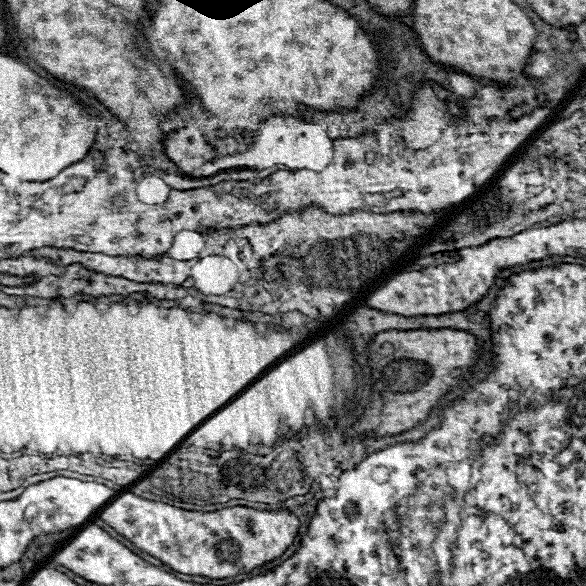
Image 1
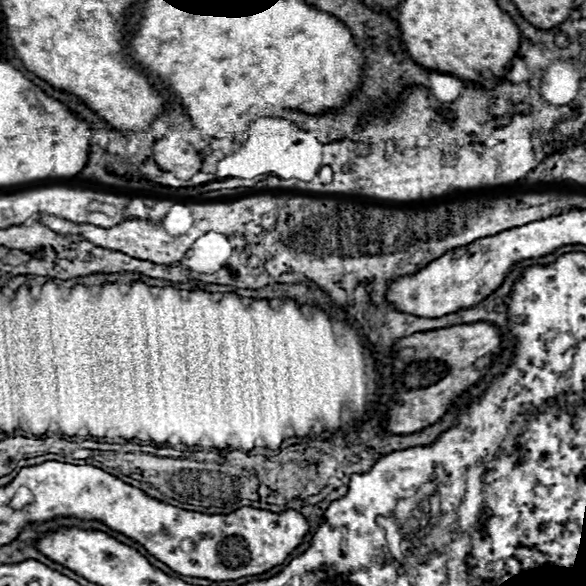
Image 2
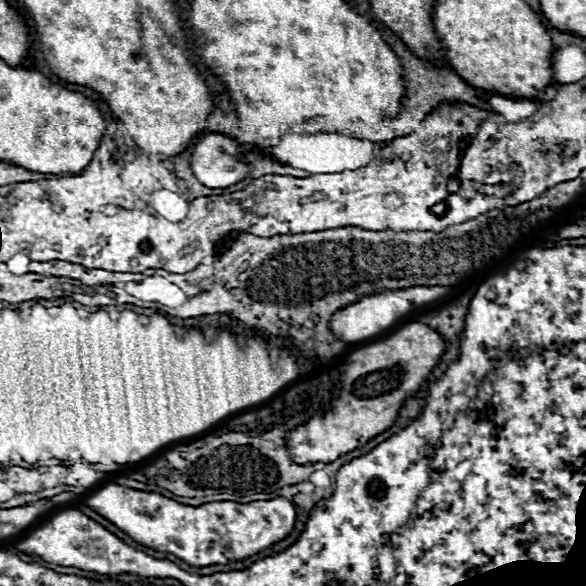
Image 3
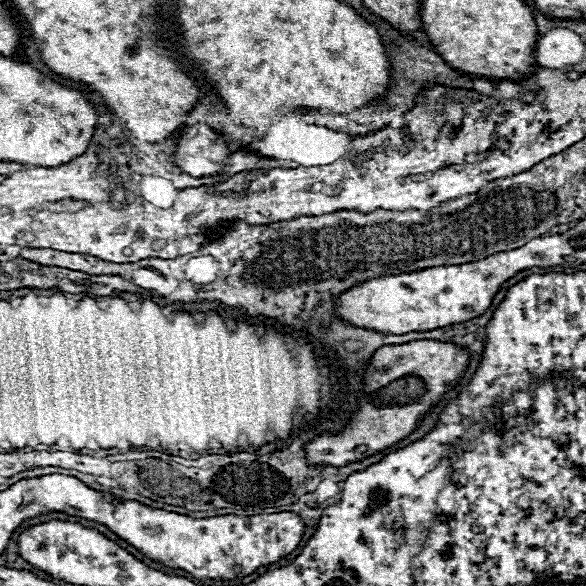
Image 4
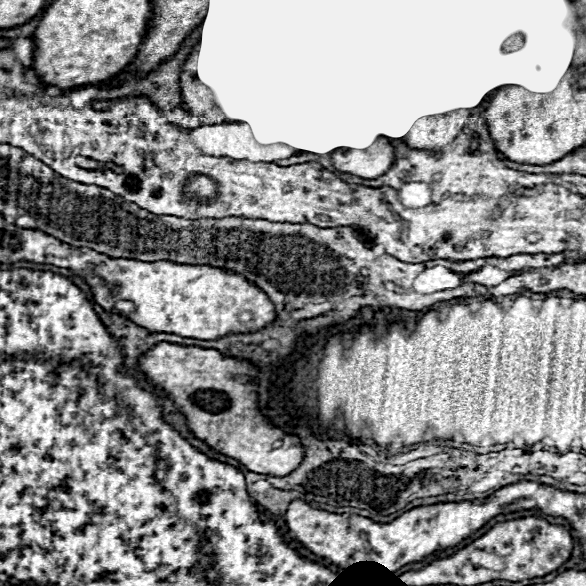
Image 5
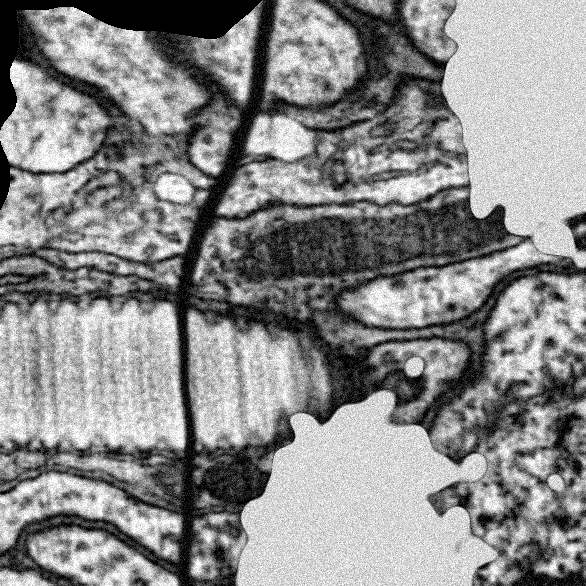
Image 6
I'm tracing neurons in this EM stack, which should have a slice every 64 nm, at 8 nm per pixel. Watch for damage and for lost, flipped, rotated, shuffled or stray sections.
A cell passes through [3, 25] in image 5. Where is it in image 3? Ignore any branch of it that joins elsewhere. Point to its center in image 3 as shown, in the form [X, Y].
[578, 0]

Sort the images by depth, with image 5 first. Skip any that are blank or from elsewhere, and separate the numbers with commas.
5, 3, 4, 6, 1, 2

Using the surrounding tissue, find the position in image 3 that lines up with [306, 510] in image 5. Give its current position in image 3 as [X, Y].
[272, 499]

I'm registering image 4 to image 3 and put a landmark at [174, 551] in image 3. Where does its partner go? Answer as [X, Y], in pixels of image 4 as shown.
[183, 565]

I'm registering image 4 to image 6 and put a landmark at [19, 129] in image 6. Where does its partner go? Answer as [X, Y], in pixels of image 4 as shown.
[9, 128]

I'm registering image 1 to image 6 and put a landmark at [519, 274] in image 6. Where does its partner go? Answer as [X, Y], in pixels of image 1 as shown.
[517, 265]

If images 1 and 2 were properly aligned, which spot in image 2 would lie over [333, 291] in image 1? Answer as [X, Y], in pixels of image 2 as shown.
[319, 262]

